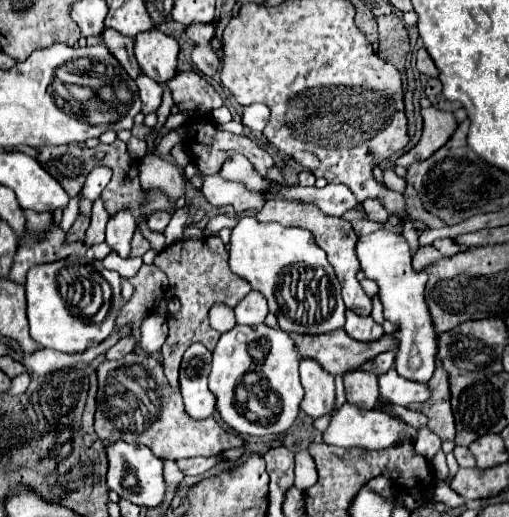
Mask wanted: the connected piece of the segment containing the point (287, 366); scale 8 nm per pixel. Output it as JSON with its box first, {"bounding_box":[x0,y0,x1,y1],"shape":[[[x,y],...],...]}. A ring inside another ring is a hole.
{"bounding_box":[208,323,304,437],"shape":[[[260,323],[258,327],[236,325],[234,329],[222,333],[212,355],[214,355],[214,361],[212,361],[212,373],[210,373],[208,385],[210,385],[210,391],[216,395],[218,413],[234,431],[242,435],[264,437],[264,435],[282,435],[294,425],[294,419],[300,411],[304,389],[298,377],[298,351],[294,349],[294,341],[290,339],[288,333],[280,329],[272,329],[264,323]],[[250,369],[258,369],[268,381],[268,387],[278,395],[278,401],[270,403],[270,407],[260,403],[262,413],[252,413],[248,403],[240,403],[236,399],[236,385],[240,383],[240,377]]]}

